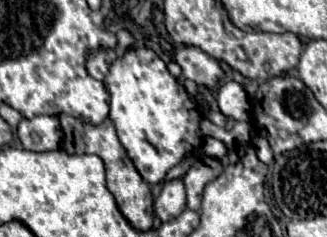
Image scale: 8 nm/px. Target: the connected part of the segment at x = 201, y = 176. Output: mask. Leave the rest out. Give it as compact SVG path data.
M204 156L194 162L194 166L186 172L184 184L186 184L186 196L188 196L188 208L198 210L202 202L202 192L208 182L218 178L222 172L222 162L218 158Z

